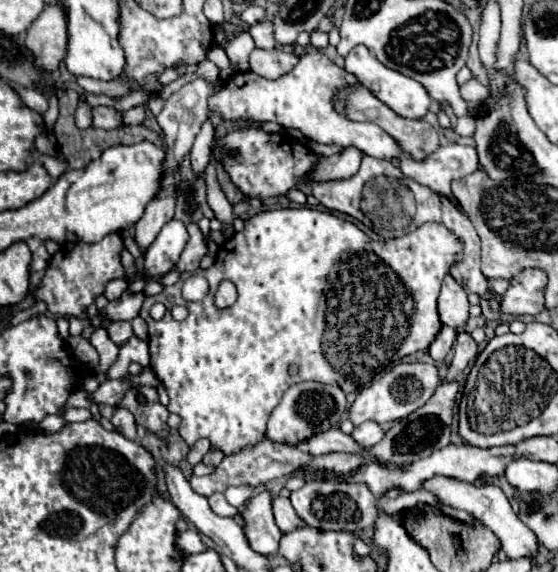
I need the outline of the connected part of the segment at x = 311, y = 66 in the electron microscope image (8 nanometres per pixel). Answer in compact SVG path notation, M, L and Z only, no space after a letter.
M309 51L299 59L299 65L287 77L279 77L279 81L267 81L265 77L259 77L251 71L247 73L235 73L219 93L213 93L208 99L211 113L219 113L223 119L231 121L273 121L281 127L299 129L307 139L319 141L319 143L335 143L341 147L355 145L365 155L371 155L375 159L395 159L399 157L401 145L387 135L379 125L375 123L355 123L339 113L335 113L331 97L339 87L357 85L357 79L347 73L345 69L331 63L321 51Z

